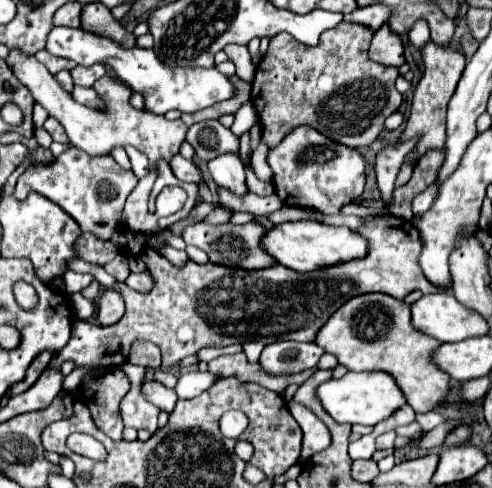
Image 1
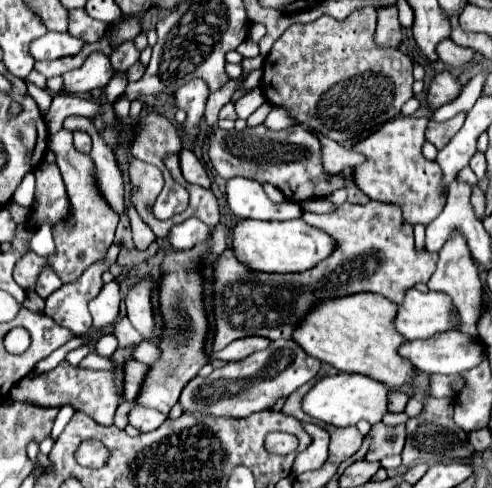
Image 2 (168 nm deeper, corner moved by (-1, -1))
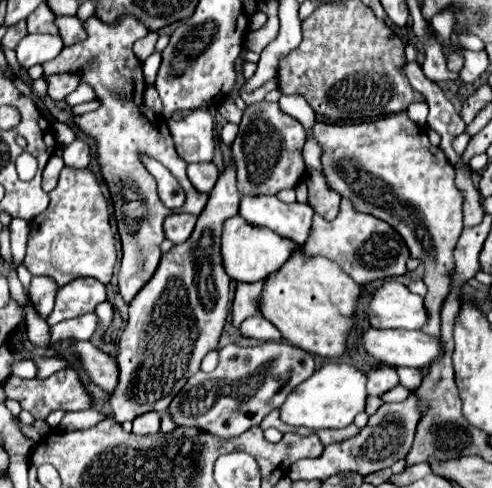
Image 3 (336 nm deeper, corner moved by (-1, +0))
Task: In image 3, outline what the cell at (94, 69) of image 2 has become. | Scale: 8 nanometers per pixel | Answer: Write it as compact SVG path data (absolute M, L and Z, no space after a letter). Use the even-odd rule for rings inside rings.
M64 73L64 75L48 75L44 77L48 83L48 97L54 101L62 101L68 93L72 93L80 83L80 73Z

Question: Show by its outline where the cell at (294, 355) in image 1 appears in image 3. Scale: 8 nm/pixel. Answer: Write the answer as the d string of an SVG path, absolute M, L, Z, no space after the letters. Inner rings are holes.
M266 341L254 347L226 345L220 349L220 363L212 373L198 371L188 379L168 405L168 413L180 427L206 429L220 439L232 439L248 431L292 393L296 385L314 373L314 359L308 351L282 341Z

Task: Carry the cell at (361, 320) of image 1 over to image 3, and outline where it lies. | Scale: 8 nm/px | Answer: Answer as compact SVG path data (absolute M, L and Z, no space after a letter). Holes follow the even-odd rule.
M296 251L278 273L264 279L258 309L290 345L312 355L334 359L346 349L346 335L352 327L352 313L358 295L360 287L334 261L326 257L306 257L302 251Z

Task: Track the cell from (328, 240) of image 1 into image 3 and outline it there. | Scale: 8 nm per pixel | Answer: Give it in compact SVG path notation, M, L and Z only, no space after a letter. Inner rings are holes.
M234 215L228 221L224 221L222 239L220 239L220 255L224 259L224 271L232 281L238 281L238 283L262 281L270 273L280 269L286 263L286 259L292 255L292 251L296 249L300 247L296 247L292 241L272 233L270 229L252 225L244 221L244 217L240 215Z

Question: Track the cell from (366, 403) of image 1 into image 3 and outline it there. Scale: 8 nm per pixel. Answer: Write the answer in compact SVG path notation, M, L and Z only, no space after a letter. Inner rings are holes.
M326 363L306 381L302 381L282 403L280 419L292 427L306 429L340 429L352 423L352 419L364 411L366 405L366 375L348 363Z

